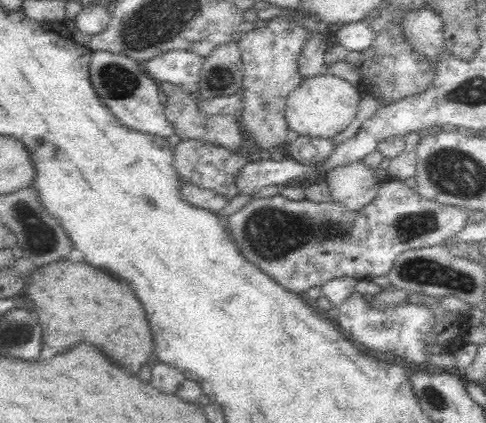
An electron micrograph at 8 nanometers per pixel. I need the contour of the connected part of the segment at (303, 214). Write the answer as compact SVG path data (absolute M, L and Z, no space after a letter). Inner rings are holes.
M394 180L380 186L378 196L372 204L364 206L364 210L350 212L338 202L312 202L312 200L288 200L284 196L270 198L252 198L244 208L226 218L226 230L230 240L238 248L240 256L266 272L274 282L290 292L304 292L310 288L322 288L324 282L334 278L378 278L388 276L396 258L412 248L428 248L440 246L442 240L458 232L462 226L470 222L468 210L456 206L444 206L440 202L426 200L418 194L416 188L408 188L404 182Z

